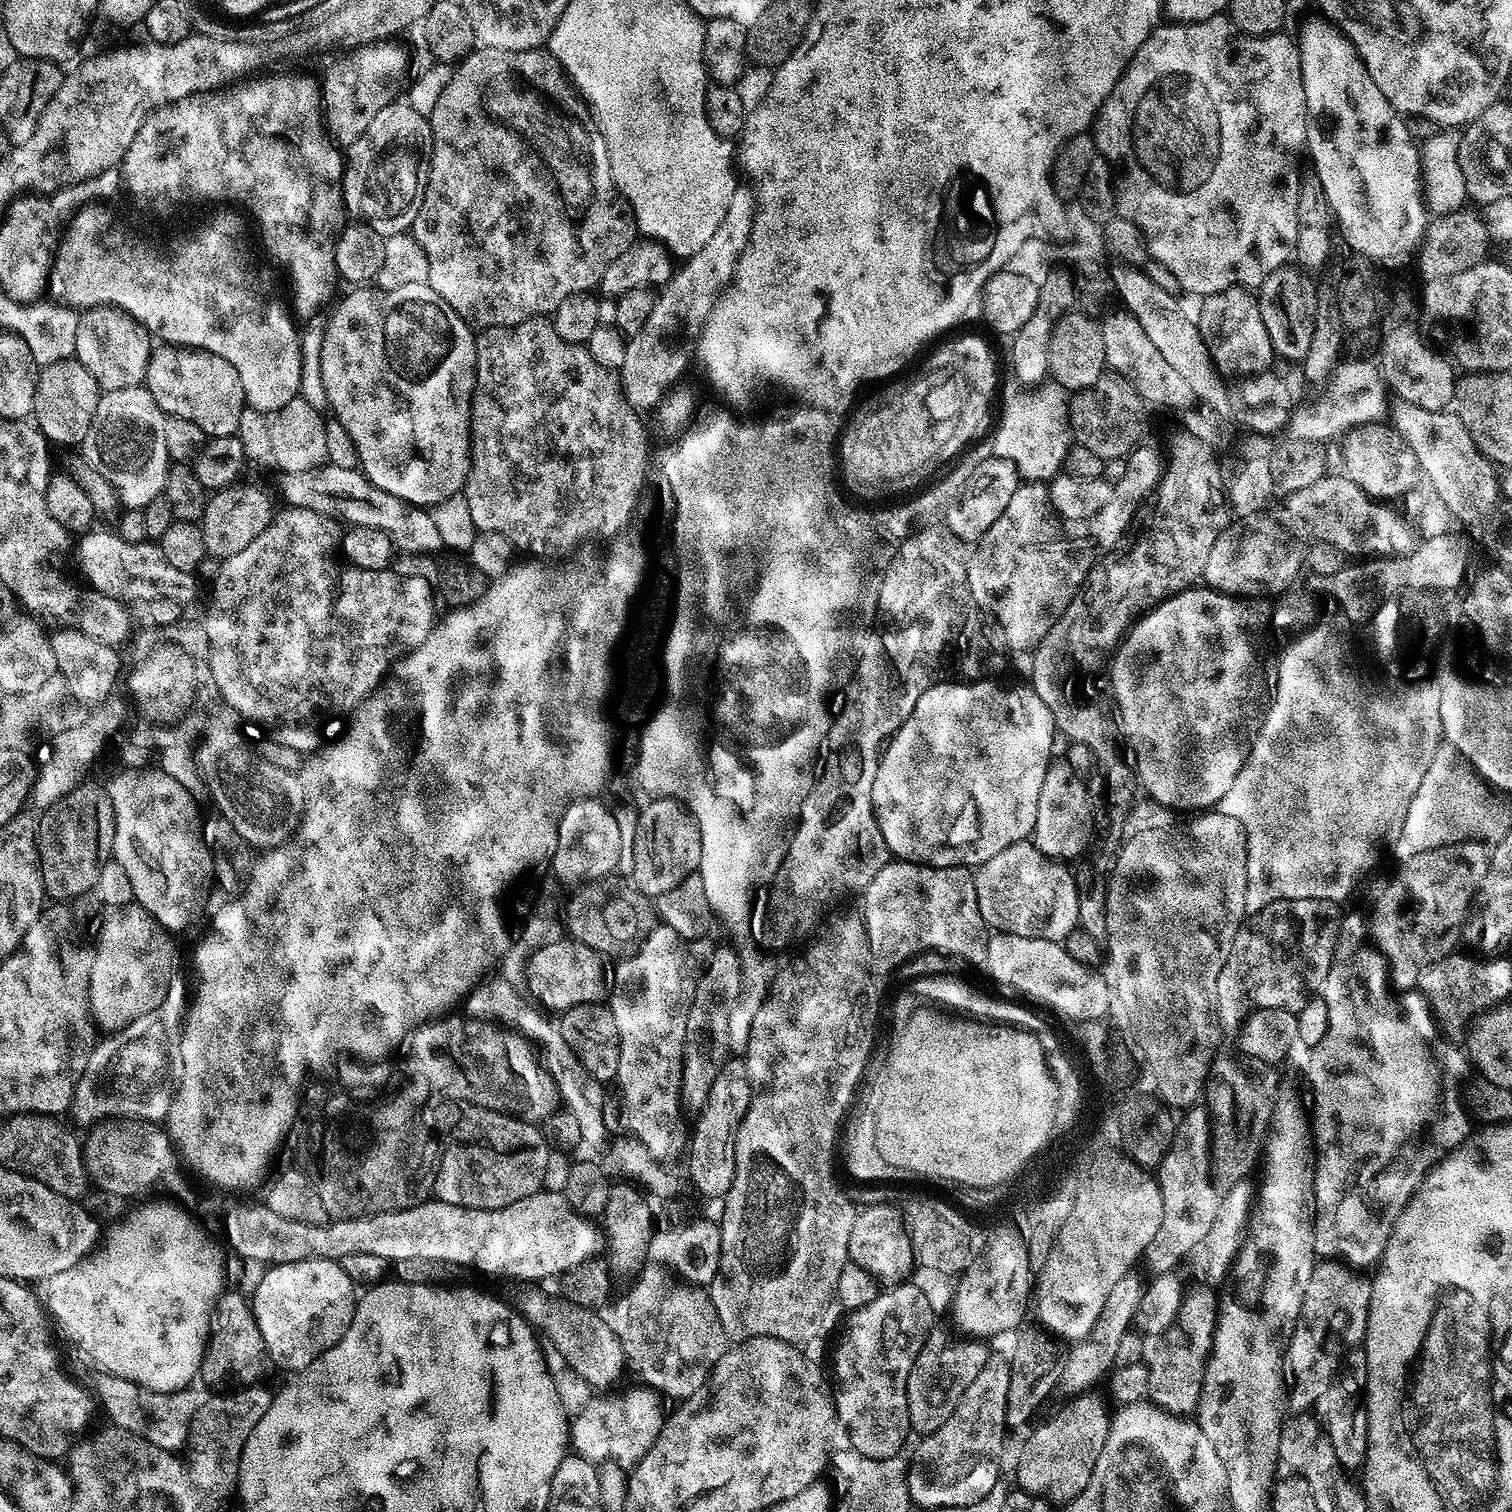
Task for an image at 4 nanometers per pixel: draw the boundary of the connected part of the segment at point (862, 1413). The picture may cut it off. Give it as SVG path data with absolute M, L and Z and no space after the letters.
M912 1283L897 1284L889 1289L890 1294L881 1293L866 1306L851 1309L847 1313L848 1321L836 1340L836 1349L832 1352L832 1364L836 1367L837 1376L836 1388L834 1384L836 1419L842 1432L844 1428L848 1435L847 1443L866 1458L882 1460L899 1455L911 1433L906 1386L918 1354L925 1351L924 1335L934 1320L934 1306L929 1296Z

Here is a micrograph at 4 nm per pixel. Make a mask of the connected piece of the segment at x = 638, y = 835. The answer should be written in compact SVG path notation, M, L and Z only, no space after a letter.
M660 797L639 809L632 853L631 885L644 896L658 898L686 877L693 875L701 860L701 838L695 822L679 801Z

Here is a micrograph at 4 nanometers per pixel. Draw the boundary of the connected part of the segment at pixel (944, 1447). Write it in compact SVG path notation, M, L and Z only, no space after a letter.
M996 1354L989 1355L988 1361L978 1370L974 1382L966 1386L966 1394L954 1406L954 1414L938 1426L938 1430L927 1433L924 1440L916 1448L916 1453L910 1456L908 1465L908 1493L913 1501L919 1504L921 1509L928 1508L952 1508L959 1510L962 1506L978 1502L994 1490L994 1486L1001 1483L1000 1455L1004 1452L1004 1431L1006 1425L1006 1393L1010 1390L1011 1363Z

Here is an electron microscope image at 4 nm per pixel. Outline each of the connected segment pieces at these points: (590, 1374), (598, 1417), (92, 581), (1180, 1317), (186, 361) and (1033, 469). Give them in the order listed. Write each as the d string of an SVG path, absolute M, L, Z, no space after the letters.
M536 1290L528 1291L522 1298L521 1315L535 1331L546 1336L565 1364L588 1385L597 1391L609 1389L626 1368L624 1351L609 1321L602 1319L595 1309L584 1308L567 1297L548 1296Z
M647 1386L639 1387L630 1389L627 1395L597 1395L583 1406L570 1424L570 1444L577 1455L595 1464L614 1461L623 1468L635 1467L657 1440L666 1419L661 1395Z
M89 530L79 537L80 545L76 548L76 560L80 563L80 572L88 579L88 588L94 592L100 592L102 595L109 596L121 602L128 600L145 600L151 602L154 600L174 600L177 604L187 605L187 600L192 600L196 596L196 576L191 572L183 572L175 566L170 566L162 554L159 543L145 542L140 544L131 544L124 541L115 531L96 532Z
M1196 1284L1183 1293L1175 1323L1171 1324L1159 1337L1156 1349L1151 1349L1146 1360L1148 1370L1147 1399L1162 1410L1173 1412L1175 1416L1187 1417L1195 1413L1200 1395L1204 1371L1208 1365L1208 1355L1212 1353L1212 1335L1216 1333L1218 1311L1217 1289Z
M156 346L148 359L144 384L163 412L190 418L190 422L202 426L205 437L235 436L246 401L242 378L238 378L238 370L234 370L226 358L218 358L218 354L203 352L200 348Z
M1051 378L1029 388L1032 388L1029 392L1016 392L1005 398L1004 413L1000 416L996 433L991 433L990 447L995 455L1009 460L1025 481L1047 482L1061 469L1070 440L1070 396L1057 380Z

